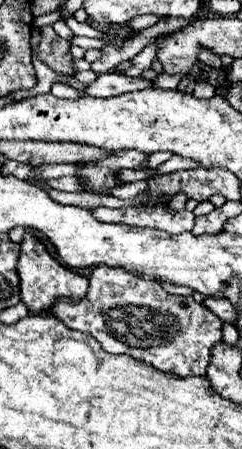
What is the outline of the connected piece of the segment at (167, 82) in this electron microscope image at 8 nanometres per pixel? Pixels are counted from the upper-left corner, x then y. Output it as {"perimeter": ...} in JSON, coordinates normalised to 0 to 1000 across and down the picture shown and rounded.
{"perimeter":[[[657,165],[640,178],[632,178],[636,196],[661,196],[674,200],[715,200],[731,196],[748,169],[698,169],[698,165]]]}

